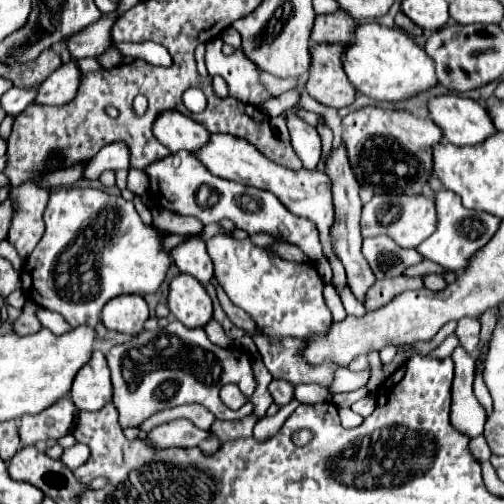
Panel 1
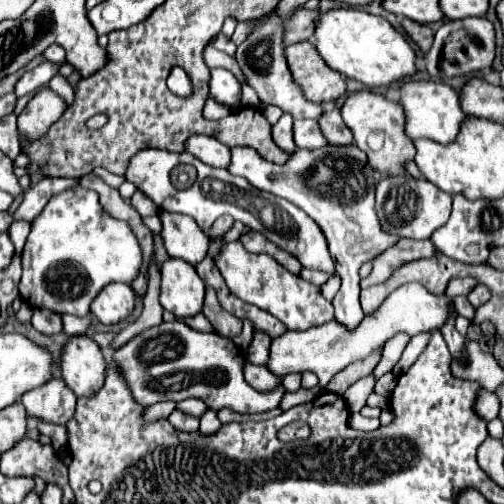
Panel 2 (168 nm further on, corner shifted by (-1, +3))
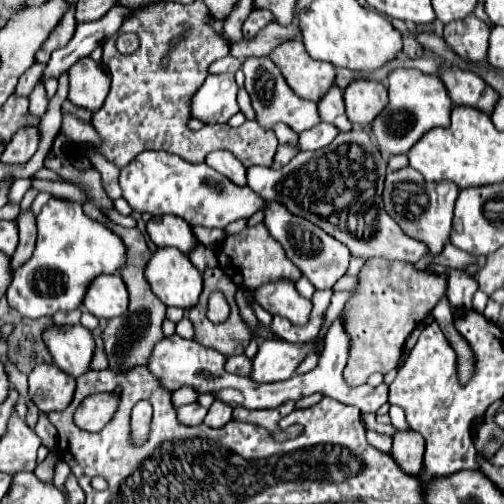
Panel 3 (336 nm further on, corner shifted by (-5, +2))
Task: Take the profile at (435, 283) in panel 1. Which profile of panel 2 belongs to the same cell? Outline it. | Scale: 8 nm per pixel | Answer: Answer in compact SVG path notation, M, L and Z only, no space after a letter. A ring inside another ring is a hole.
M452 278L446 286L446 294L448 296L466 296L472 286L476 286L476 280L472 278Z

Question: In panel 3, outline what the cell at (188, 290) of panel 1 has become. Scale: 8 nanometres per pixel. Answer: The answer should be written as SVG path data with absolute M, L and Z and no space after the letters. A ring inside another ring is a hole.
M158 247L148 265L146 281L152 293L164 303L190 309L202 293L202 273L194 269L190 259L174 247Z

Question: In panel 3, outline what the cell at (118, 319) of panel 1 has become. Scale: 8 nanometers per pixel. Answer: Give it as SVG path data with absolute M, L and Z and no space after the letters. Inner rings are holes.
M98 275L90 281L82 307L98 319L112 319L128 309L128 293L122 277Z

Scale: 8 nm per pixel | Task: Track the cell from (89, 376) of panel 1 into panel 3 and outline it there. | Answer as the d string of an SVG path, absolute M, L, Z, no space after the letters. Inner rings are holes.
M50 325L42 333L44 345L56 365L72 377L90 371L94 355L92 333L82 325Z

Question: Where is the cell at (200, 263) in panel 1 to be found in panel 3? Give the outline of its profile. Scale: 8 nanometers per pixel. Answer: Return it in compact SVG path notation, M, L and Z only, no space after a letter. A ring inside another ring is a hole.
M158 215L146 223L150 241L156 247L176 247L182 253L188 253L198 241L192 233L192 227L174 215Z

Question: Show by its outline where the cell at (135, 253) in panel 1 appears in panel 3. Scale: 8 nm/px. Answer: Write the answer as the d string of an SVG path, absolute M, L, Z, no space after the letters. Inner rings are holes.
M52 199L38 215L38 239L32 257L14 271L14 281L6 291L8 303L24 317L32 319L78 309L90 279L102 273L118 273L122 261L124 245L116 233L90 219L78 203Z

